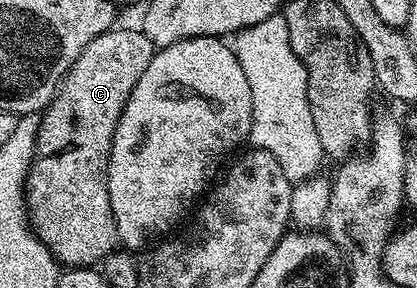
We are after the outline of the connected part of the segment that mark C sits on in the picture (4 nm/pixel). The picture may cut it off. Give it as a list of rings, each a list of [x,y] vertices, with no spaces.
[[[113,28],[108,30],[102,36],[90,40],[90,44],[86,44],[86,48],[80,53],[78,60],[68,70],[68,75],[65,76],[64,81],[60,83],[56,91],[56,97],[53,98],[48,109],[43,111],[40,120],[40,132],[36,141],[36,158],[32,162],[32,168],[28,173],[28,185],[26,187],[28,221],[34,233],[46,244],[46,248],[55,256],[56,261],[60,263],[61,267],[92,268],[103,262],[104,257],[109,252],[117,249],[116,221],[114,220],[114,212],[110,208],[110,192],[108,191],[108,157],[110,156],[112,141],[114,140],[114,132],[118,128],[118,120],[126,108],[126,100],[130,96],[130,92],[134,92],[134,88],[142,80],[142,76],[147,74],[148,65],[153,57],[154,47],[149,38],[145,36],[143,29],[119,30],[119,28]]]

